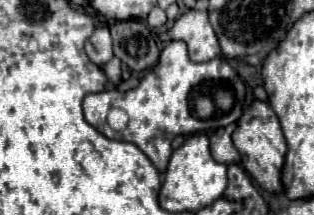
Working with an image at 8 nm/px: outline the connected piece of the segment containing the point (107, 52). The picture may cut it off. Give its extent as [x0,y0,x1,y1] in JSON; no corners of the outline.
[85,26,113,66]

